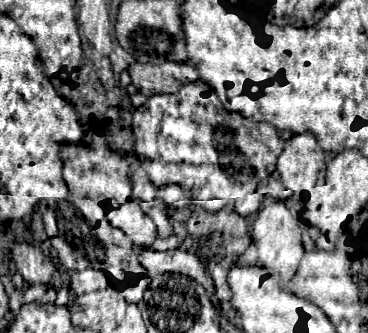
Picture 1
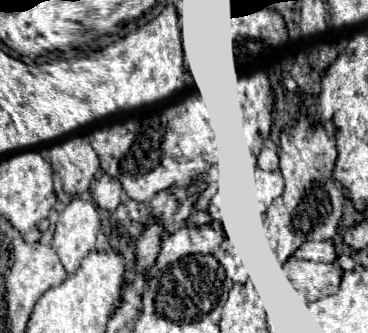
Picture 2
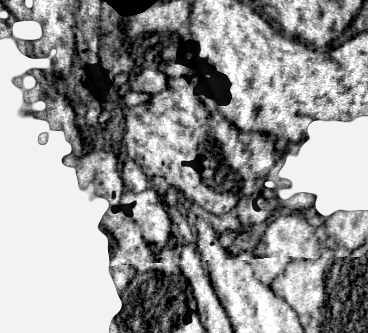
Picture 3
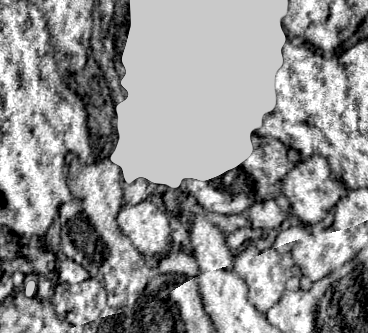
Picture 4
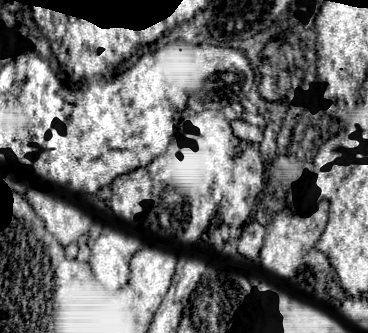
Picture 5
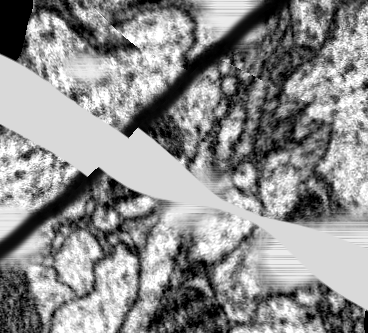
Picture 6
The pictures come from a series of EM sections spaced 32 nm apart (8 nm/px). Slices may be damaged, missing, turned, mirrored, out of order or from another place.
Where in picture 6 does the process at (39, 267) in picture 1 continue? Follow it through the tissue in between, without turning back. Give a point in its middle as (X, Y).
(336, 304)

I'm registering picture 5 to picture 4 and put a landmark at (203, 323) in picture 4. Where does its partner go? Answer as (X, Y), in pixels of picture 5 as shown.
(166, 307)

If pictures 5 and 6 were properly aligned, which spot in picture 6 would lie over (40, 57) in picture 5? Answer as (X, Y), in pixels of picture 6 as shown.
(62, 14)

